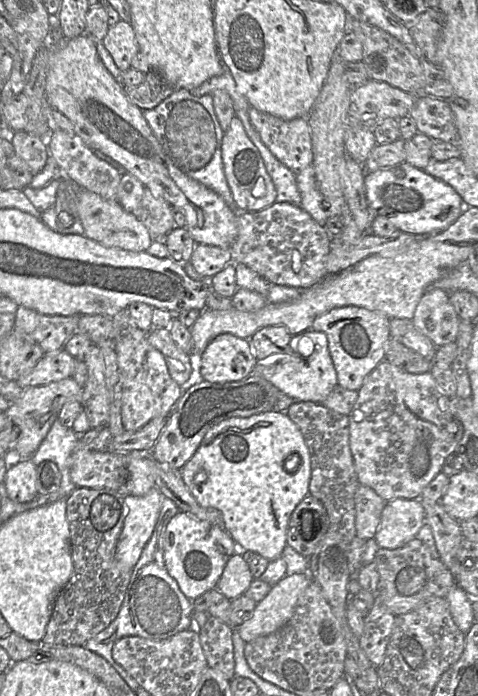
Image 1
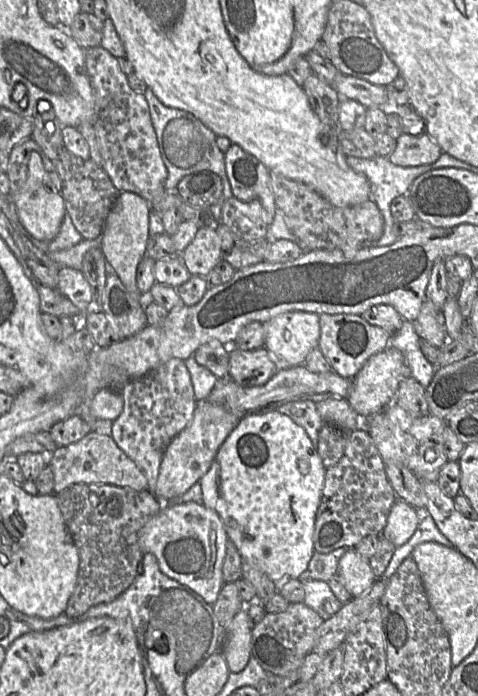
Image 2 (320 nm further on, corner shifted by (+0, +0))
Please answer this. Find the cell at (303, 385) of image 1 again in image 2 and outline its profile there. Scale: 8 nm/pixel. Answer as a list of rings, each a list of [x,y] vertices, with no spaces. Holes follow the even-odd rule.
[[[291,311],[262,324],[265,326],[264,347],[280,366],[302,365],[311,350],[318,347],[320,338],[318,314]]]

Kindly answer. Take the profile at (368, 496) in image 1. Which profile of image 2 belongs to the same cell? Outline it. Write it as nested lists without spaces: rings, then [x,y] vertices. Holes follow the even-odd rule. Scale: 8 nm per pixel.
[[[367,430],[347,432],[347,445],[343,457],[326,471],[322,500],[315,522],[315,552],[328,554],[341,547],[356,548],[365,537],[372,534],[381,535],[397,500],[398,497],[386,474],[385,463]]]

